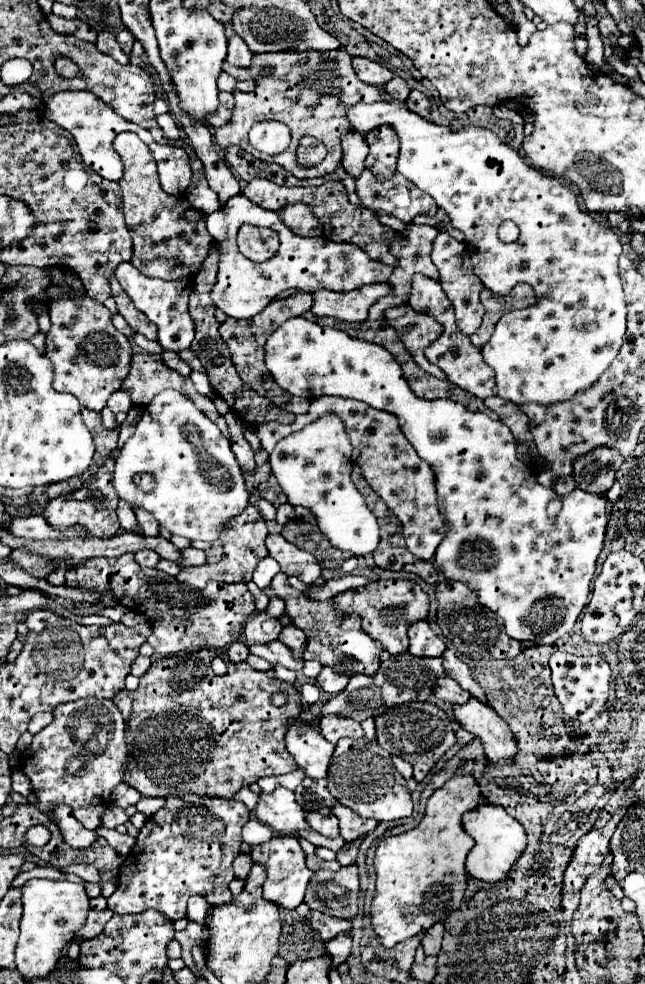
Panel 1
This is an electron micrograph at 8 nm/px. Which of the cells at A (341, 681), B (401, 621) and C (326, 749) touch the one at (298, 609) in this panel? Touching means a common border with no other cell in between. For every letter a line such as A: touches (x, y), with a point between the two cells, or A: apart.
A: touches (336, 671)
B: touches (360, 624)
C: apart

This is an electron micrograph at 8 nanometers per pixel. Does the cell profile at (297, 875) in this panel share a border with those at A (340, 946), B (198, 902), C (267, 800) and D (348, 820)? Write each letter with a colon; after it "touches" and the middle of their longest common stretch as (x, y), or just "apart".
A: apart
B: apart
C: touches (286, 833)
D: apart

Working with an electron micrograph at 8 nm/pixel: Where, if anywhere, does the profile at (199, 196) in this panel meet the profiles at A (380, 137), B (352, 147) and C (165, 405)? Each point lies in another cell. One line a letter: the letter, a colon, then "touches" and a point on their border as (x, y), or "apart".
A: apart
B: apart
C: apart

